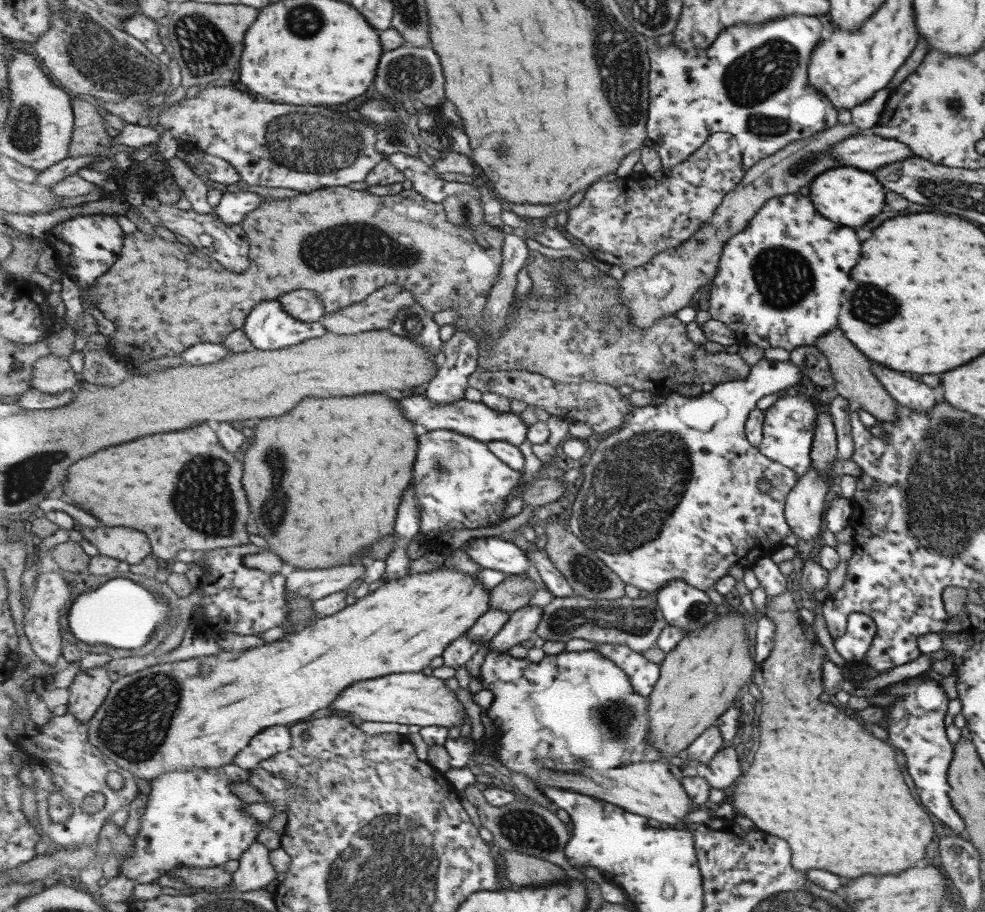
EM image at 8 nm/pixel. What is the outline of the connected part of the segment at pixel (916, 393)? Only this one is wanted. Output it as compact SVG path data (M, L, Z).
M870 363L870 371L897 405L926 413L935 404L935 396L929 386L921 382L913 382L911 378L901 376L899 372L893 372L877 363Z

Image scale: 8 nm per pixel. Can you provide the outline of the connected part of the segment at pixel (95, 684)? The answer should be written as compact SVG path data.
M103 666L76 674L71 686L68 713L89 724L109 697L111 687L113 680L109 678L109 670L105 670Z

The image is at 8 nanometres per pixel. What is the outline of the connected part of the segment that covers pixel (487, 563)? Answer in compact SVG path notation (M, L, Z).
M501 537L472 538L467 543L466 554L481 566L481 569L499 570L506 576L526 576L529 567L527 552L512 541Z

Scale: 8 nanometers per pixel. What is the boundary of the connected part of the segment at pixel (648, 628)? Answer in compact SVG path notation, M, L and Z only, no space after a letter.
M575 595L574 597L555 597L543 606L544 615L536 633L546 640L569 642L573 638L583 638L599 644L620 644L630 646L641 653L656 645L659 634L668 625L657 600L644 597L617 600L593 600Z

